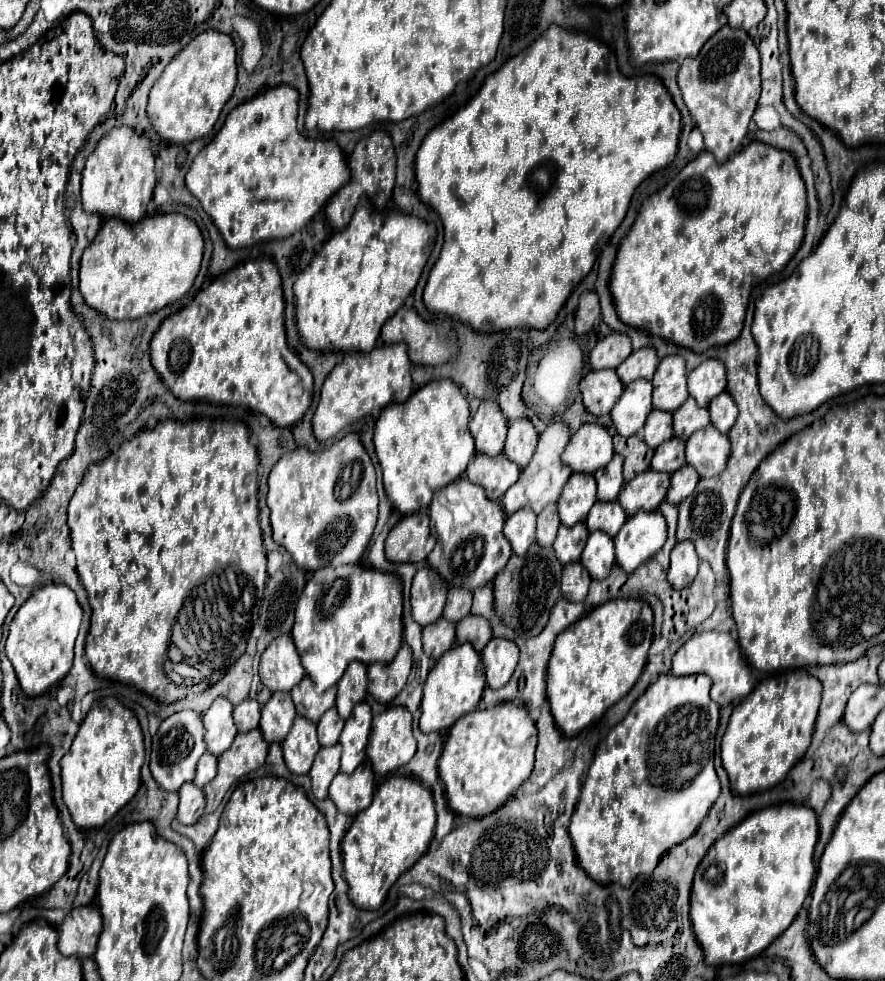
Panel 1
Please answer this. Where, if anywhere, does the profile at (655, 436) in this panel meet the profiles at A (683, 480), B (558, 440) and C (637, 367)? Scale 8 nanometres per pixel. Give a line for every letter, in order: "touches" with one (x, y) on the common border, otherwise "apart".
A: apart
B: apart
C: apart

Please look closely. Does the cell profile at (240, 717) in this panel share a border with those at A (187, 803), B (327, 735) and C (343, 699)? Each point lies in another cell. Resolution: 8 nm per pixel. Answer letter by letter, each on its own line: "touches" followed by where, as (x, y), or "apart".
A: apart
B: apart
C: apart

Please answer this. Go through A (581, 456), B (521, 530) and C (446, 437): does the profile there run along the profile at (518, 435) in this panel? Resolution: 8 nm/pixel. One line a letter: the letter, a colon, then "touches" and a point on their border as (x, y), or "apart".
A: apart
B: apart
C: apart

